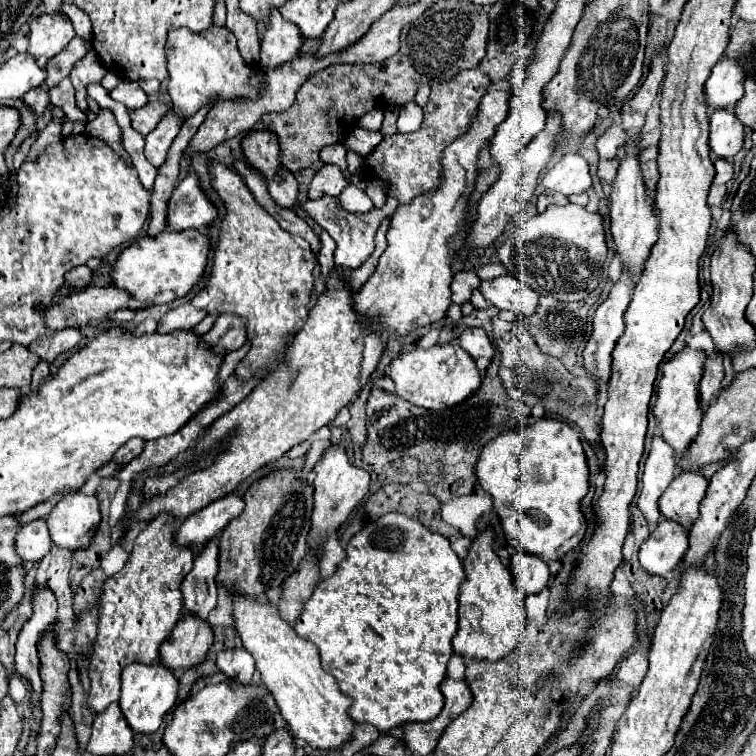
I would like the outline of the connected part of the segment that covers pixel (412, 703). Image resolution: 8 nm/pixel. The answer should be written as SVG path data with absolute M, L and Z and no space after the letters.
M384 514L382 518L366 524L360 532L356 532L352 536L352 540L348 542L348 548L346 548L346 558L342 560L342 564L338 566L338 570L334 572L334 576L330 576L328 580L320 582L316 588L314 588L314 594L310 596L310 600L304 604L304 610L302 614L298 616L296 620L296 632L310 640L312 644L318 646L320 650L320 660L322 660L322 668L326 672L330 672L340 690L352 698L352 706L348 708L348 716L356 722L368 722L372 726L376 726L380 732L388 732L396 726L402 726L406 722L428 722L432 718L436 718L436 714L440 714L442 706L444 706L444 696L440 692L440 682L444 680L446 676L446 664L452 656L452 638L458 630L458 614L456 614L456 598L458 598L458 590L460 590L460 584L464 582L466 574L464 574L464 568L460 564L460 558L458 554L450 548L450 542L448 538L444 538L442 534L436 534L432 530L428 530L424 524L408 518L406 514Z

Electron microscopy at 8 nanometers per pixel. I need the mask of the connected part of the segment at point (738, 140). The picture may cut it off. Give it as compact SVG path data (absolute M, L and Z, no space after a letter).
M716 110L710 116L710 136L708 136L708 146L712 152L710 158L732 160L742 150L742 142L744 142L744 126L732 114L732 110Z

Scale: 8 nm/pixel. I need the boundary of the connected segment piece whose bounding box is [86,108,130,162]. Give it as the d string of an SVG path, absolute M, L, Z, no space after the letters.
M100 108L98 116L86 124L86 134L92 134L92 136L104 140L110 148L114 148L118 154L122 154L130 162L130 156L126 154L122 140L120 140L120 126L116 124L116 118L114 118L114 114L110 114L108 108Z

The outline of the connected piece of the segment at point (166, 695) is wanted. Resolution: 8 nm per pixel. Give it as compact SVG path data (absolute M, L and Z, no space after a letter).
M160 662L152 666L130 664L122 670L122 690L120 690L120 710L128 726L138 734L152 734L164 720L164 714L174 706L178 694L178 680L172 670L164 668Z

